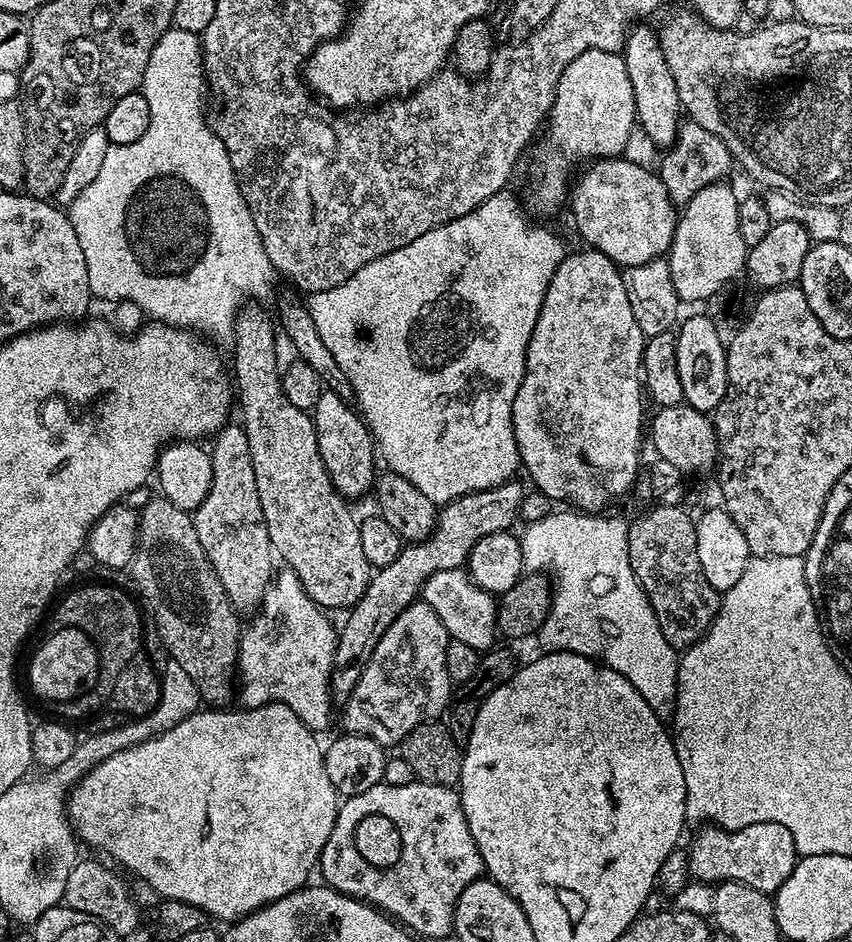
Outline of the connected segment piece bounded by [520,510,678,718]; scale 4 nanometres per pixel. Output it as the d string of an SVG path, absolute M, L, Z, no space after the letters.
M564 511L568 512L534 521L520 536L525 550L536 548L552 567L552 605L538 633L541 649L589 656L622 674L657 716L671 717L676 708L678 652L666 642L646 594L634 578L628 557L629 521L609 514Z

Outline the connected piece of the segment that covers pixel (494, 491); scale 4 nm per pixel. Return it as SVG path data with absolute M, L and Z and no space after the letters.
M519 479L507 480L493 488L481 492L471 492L459 496L443 505L436 513L436 529L424 540L409 543L390 562L390 566L375 569L358 602L347 613L348 616L338 628L334 662L332 663L332 698L336 702L347 702L354 686L358 686L358 678L362 678L362 670L366 670L366 662L370 662L370 654L374 654L374 646L382 642L382 634L390 630L390 622L402 614L410 605L417 603L421 595L424 580L430 574L442 570L464 568L468 563L470 550L486 534L498 534L509 531L524 504L524 488Z

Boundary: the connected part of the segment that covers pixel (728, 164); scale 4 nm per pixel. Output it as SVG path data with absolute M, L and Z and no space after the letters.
M690 118L685 119L680 125L676 141L672 147L663 153L658 167L658 175L662 186L666 186L666 194L670 194L672 203L685 206L703 187L719 184L734 169L734 161L730 150L726 150L726 142L722 138L714 138L710 130L698 126Z

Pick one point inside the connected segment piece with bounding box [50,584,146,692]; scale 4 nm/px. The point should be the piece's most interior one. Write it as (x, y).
(105, 613)

